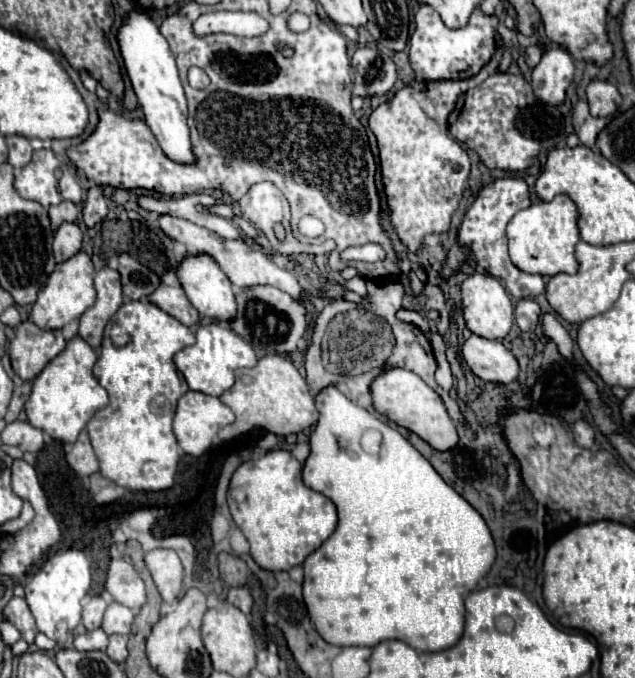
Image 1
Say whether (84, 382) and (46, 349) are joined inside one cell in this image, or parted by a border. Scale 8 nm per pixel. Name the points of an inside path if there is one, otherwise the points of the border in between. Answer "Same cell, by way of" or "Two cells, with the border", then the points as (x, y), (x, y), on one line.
Two cells, with the border (32, 382), (48, 365), (48, 362), (64, 350), (67, 342)

